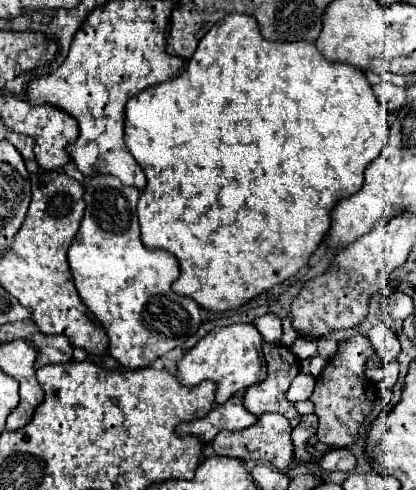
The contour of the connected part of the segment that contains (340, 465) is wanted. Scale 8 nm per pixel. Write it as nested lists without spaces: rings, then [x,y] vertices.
[[[332,449],[328,451],[320,463],[318,463],[324,471],[352,471],[356,467],[356,459],[350,451],[346,449]]]

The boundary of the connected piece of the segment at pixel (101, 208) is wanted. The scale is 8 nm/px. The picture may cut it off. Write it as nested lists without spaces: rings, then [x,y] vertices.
[[[114,175],[92,177],[84,187],[86,211],[82,225],[68,249],[68,265],[80,299],[104,327],[110,339],[110,355],[128,369],[148,367],[150,361],[158,359],[174,347],[184,345],[184,341],[200,327],[200,307],[192,299],[180,297],[170,289],[180,275],[176,257],[164,249],[150,251],[140,241],[140,229],[136,221],[138,197],[140,191],[136,187],[124,187]]]

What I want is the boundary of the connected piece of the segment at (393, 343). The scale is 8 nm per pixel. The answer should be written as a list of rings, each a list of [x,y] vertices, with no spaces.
[[[378,323],[370,329],[368,337],[383,366],[396,361],[400,353],[400,341],[390,327],[386,327],[384,323]]]

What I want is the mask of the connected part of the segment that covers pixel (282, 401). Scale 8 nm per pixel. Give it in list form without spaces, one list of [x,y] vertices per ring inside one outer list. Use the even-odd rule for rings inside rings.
[[[264,341],[264,359],[268,375],[264,381],[246,389],[244,407],[256,417],[268,411],[280,413],[288,419],[298,417],[298,411],[294,403],[286,399],[286,393],[292,379],[300,373],[300,361],[294,357],[290,347],[268,341]]]

